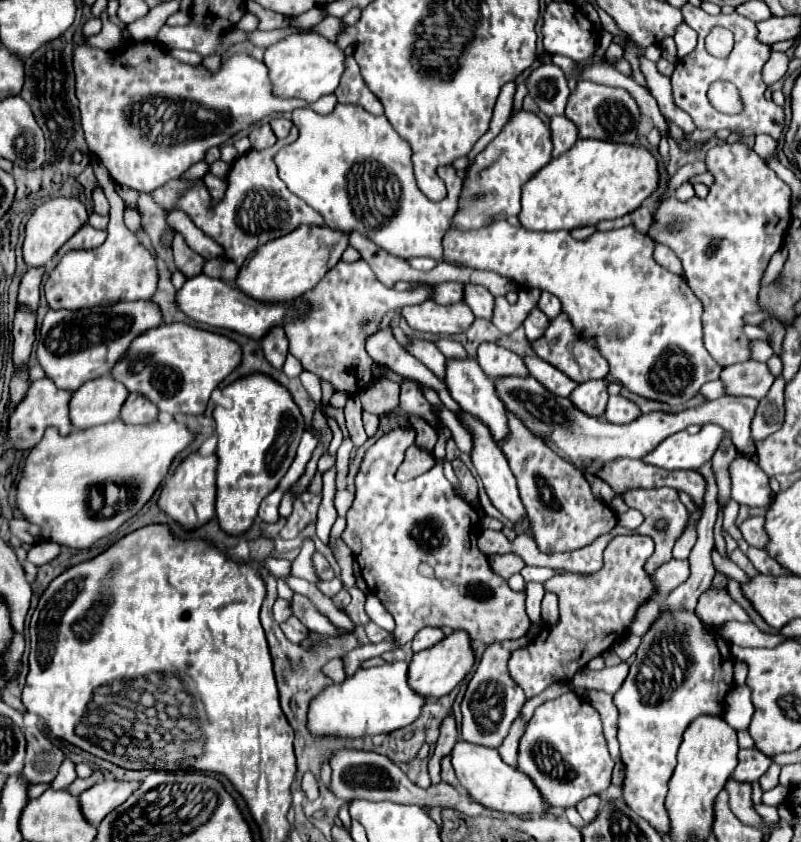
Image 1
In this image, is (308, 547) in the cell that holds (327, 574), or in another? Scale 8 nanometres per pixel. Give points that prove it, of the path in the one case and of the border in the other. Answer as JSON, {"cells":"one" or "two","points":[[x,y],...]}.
{"cells":"two","points":[[316,552],[313,554],[313,566],[315,566],[315,574],[317,574],[317,576],[319,576],[321,580]]}

